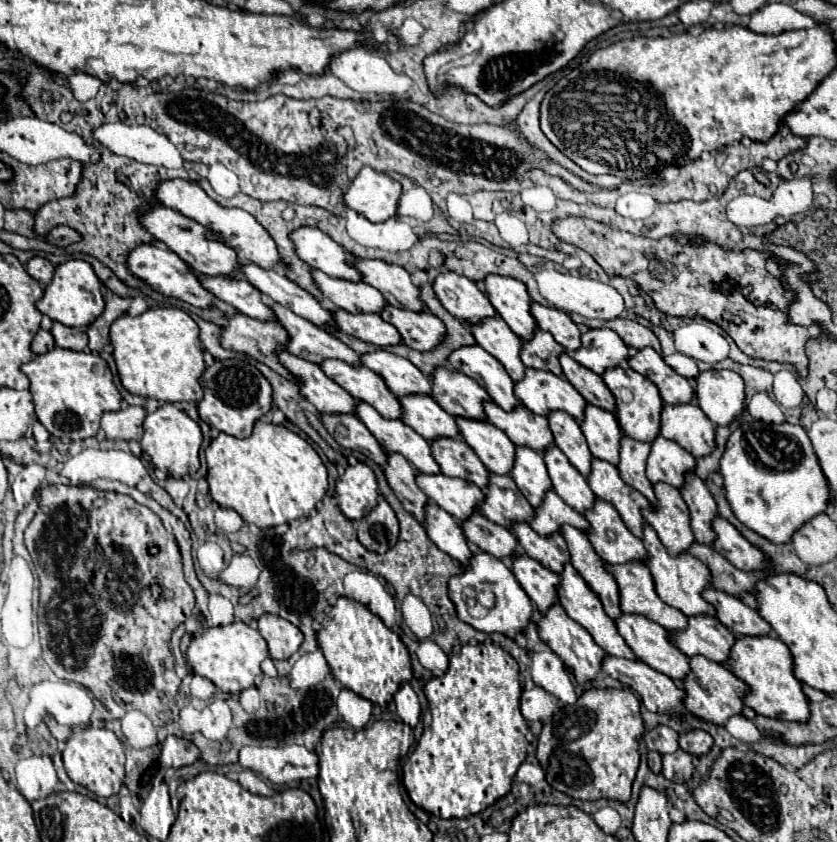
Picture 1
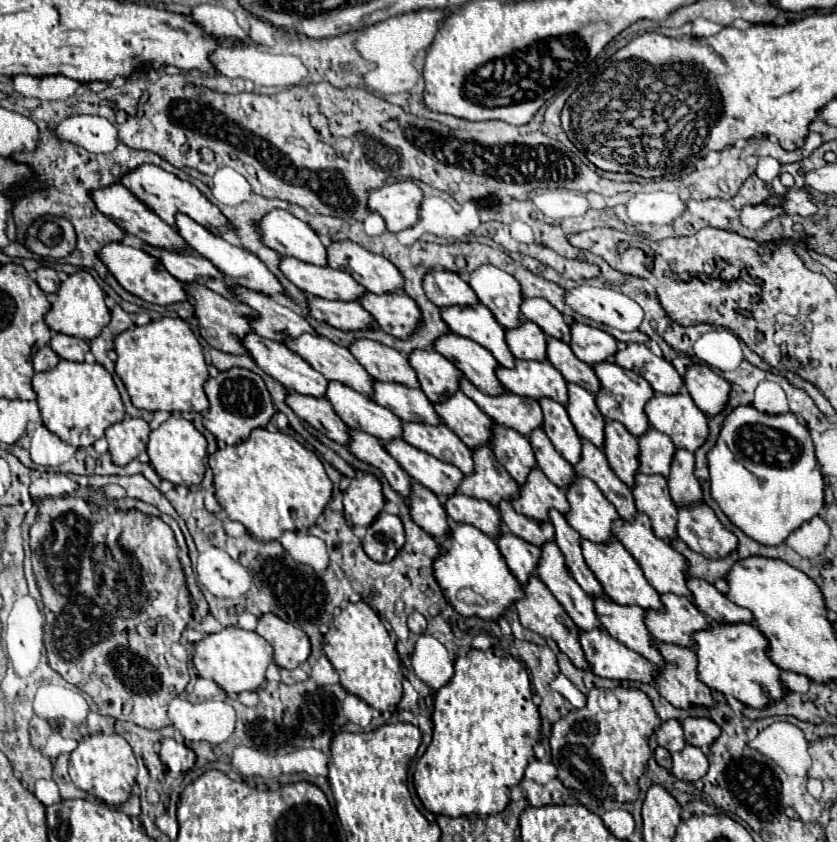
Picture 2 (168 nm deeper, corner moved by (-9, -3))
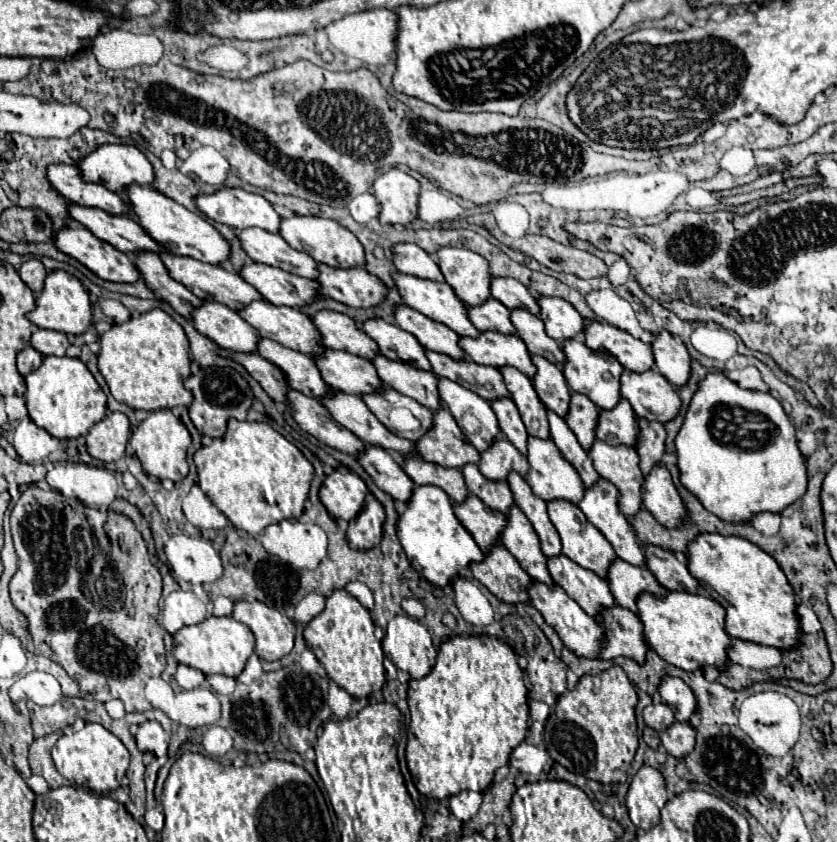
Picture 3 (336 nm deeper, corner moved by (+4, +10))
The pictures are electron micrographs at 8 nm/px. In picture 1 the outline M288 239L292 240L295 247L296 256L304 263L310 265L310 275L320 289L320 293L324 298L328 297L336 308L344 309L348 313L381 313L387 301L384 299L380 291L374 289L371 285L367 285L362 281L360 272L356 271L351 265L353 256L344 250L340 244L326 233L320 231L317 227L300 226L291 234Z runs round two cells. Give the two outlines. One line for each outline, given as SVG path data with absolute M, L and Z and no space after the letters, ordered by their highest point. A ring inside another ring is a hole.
M300 226L288 239L292 240L296 256L311 268L339 279L360 282L360 272L351 265L353 256L317 227Z
M311 268L310 275L324 298L328 297L336 308L348 313L381 313L387 301L380 291L364 281L355 282L325 275L323 271Z

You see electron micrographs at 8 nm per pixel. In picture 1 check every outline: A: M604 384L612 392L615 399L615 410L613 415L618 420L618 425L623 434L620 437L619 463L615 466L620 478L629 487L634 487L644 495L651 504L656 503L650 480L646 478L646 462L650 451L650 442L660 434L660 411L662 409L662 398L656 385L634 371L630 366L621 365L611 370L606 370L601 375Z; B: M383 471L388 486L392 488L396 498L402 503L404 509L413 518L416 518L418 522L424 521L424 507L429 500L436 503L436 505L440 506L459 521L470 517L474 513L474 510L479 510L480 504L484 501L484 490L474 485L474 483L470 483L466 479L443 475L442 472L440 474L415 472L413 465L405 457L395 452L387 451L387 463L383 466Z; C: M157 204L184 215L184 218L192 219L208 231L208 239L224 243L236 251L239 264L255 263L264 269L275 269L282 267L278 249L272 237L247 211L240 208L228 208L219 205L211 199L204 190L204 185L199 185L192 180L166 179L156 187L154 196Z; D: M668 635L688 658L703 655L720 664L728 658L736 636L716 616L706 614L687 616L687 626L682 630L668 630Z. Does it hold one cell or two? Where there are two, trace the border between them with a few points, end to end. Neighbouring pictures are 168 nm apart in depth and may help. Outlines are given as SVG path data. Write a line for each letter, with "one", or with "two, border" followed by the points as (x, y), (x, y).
A: two, border (623, 434), (636, 439), (649, 443)
B: two, border (416, 472), (414, 476), (415, 482), (429, 499)
C: one
D: one

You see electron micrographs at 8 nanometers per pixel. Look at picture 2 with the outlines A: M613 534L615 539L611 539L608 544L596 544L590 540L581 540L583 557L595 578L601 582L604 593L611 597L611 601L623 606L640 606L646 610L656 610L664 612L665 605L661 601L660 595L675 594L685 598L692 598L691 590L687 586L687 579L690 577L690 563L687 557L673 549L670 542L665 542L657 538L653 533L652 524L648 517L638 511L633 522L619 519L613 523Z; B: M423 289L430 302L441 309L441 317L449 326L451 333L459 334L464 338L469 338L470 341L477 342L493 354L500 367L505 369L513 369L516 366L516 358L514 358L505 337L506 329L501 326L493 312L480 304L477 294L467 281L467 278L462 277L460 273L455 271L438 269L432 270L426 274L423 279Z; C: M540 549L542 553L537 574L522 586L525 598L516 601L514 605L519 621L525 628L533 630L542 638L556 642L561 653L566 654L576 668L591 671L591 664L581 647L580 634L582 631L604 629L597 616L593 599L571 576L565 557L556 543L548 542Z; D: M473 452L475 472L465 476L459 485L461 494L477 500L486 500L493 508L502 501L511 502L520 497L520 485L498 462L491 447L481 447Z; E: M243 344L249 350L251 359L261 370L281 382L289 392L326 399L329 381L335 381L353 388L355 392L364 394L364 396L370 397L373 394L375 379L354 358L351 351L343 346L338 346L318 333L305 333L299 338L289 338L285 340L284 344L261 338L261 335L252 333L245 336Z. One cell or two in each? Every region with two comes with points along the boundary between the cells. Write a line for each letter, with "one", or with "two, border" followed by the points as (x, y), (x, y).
A: two, border (615, 539), (632, 555), (648, 583), (659, 595)
B: two, border (479, 304), (475, 303), (464, 306), (448, 305), (440, 308)
C: two, border (535, 576), (560, 603), (582, 630)
D: one
E: two, border (284, 345), (287, 345), (300, 355), (328, 381)

